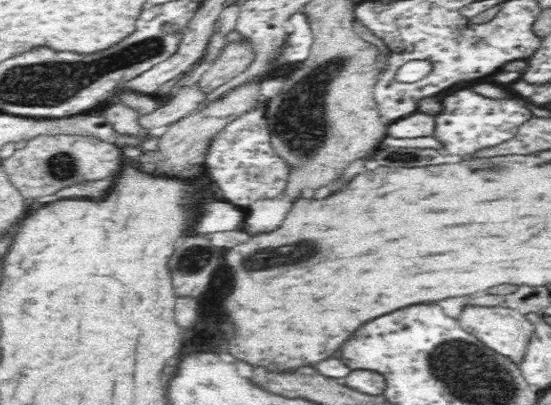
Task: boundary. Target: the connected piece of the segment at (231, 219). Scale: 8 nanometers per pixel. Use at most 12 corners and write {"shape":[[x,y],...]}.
{"shape":[[214,201],[196,233],[240,229],[244,215],[230,203]]}

